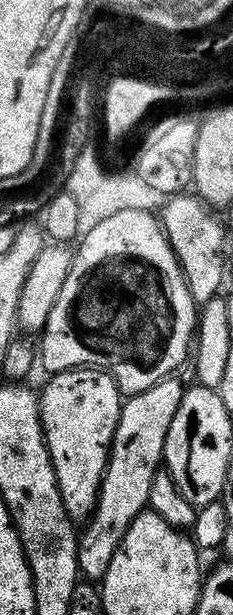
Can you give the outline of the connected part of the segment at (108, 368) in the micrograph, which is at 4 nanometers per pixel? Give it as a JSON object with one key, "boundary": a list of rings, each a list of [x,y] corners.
{"boundary":[[[124,210],[117,211],[116,215],[111,215],[104,219],[80,237],[77,242],[78,249],[73,250],[73,261],[67,278],[64,279],[63,286],[60,287],[59,297],[47,317],[45,328],[40,333],[40,365],[47,369],[47,374],[62,373],[66,369],[76,369],[79,367],[89,367],[91,369],[103,369],[112,380],[118,385],[119,393],[129,395],[139,393],[148,387],[152,387],[157,381],[162,381],[175,372],[174,369],[182,360],[187,360],[188,354],[192,349],[192,338],[196,333],[196,303],[186,286],[186,280],[182,270],[178,267],[178,260],[167,241],[165,232],[160,224],[159,218],[148,210]]]}

